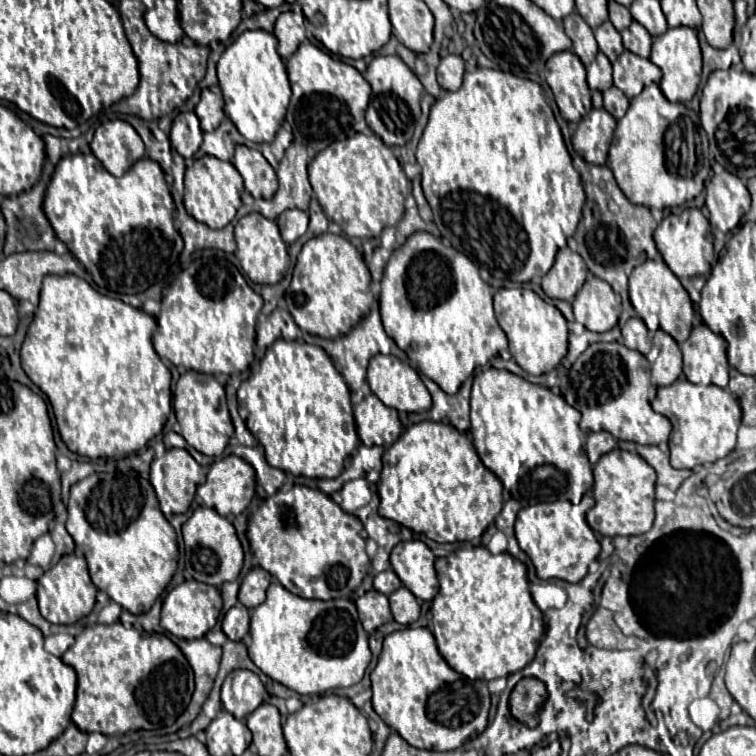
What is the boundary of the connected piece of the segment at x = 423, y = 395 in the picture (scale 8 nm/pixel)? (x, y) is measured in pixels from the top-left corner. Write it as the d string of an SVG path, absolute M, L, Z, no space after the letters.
M375 354L369 360L367 382L373 394L399 412L421 412L431 408L431 394L419 374L397 356Z

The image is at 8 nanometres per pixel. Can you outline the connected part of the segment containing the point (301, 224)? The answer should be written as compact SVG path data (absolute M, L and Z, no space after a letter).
M285 210L279 218L277 218L277 224L279 224L279 230L281 230L281 236L287 244L295 242L299 236L305 234L307 230L307 224L309 224L309 216L307 212L303 210Z

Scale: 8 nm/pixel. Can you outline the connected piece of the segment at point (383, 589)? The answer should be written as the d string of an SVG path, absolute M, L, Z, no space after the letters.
M385 570L385 572L379 572L373 580L373 588L385 596L389 596L393 590L401 588L401 580L397 578L397 574L393 570Z

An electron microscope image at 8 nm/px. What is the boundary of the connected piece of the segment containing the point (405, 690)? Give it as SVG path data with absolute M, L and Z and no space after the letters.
M405 628L385 636L381 656L371 672L371 686L373 710L415 748L457 750L487 728L487 682L473 682L451 670L427 628Z

